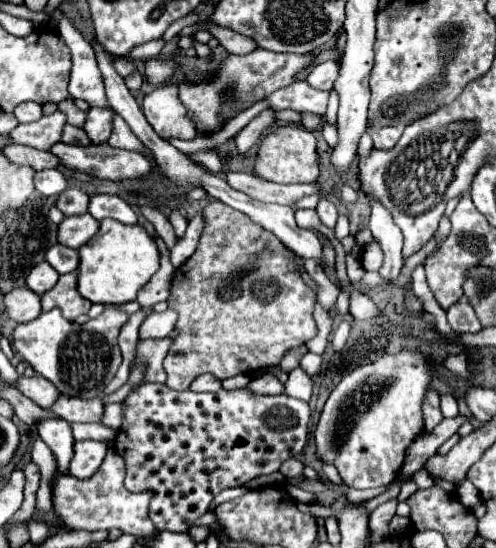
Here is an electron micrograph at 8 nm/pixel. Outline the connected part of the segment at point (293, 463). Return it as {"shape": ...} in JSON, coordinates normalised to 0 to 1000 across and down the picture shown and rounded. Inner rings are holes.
{"shape":[[[585,834],[577,845],[569,845],[565,852],[565,863],[577,870],[577,874],[589,874],[589,870],[609,870],[609,841]]]}

